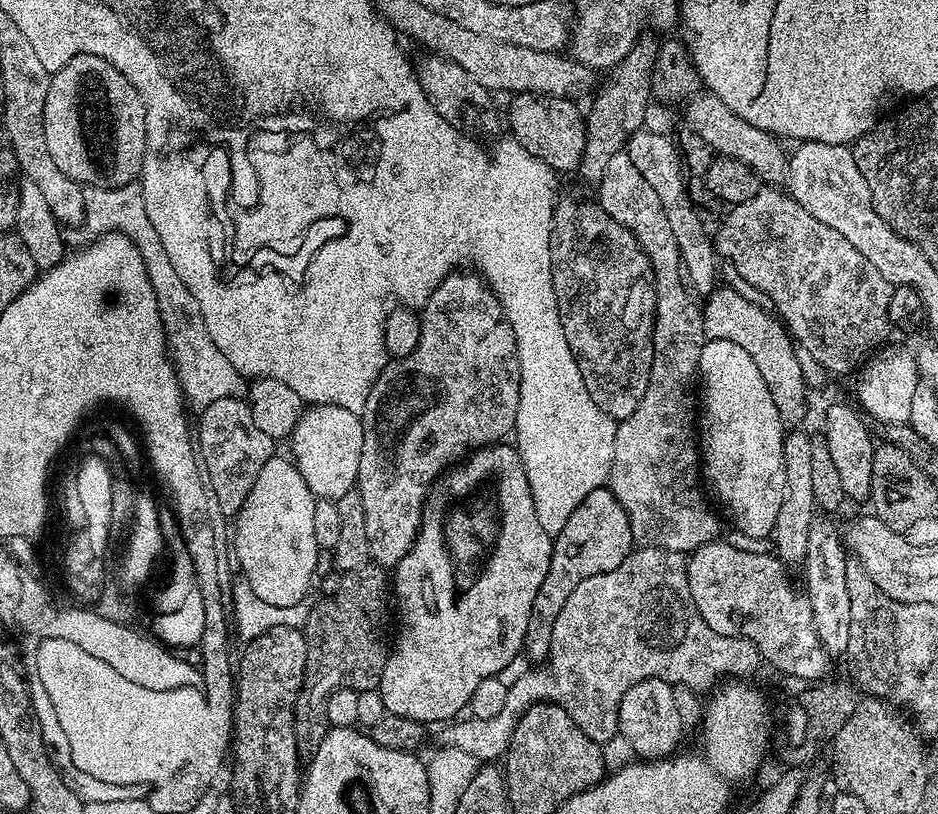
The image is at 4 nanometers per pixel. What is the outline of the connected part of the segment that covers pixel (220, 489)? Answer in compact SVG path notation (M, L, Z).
M221 398L199 413L200 429L195 429L194 440L198 445L198 458L207 487L212 488L219 505L228 518L246 502L262 466L274 455L274 441L257 426L247 399Z

